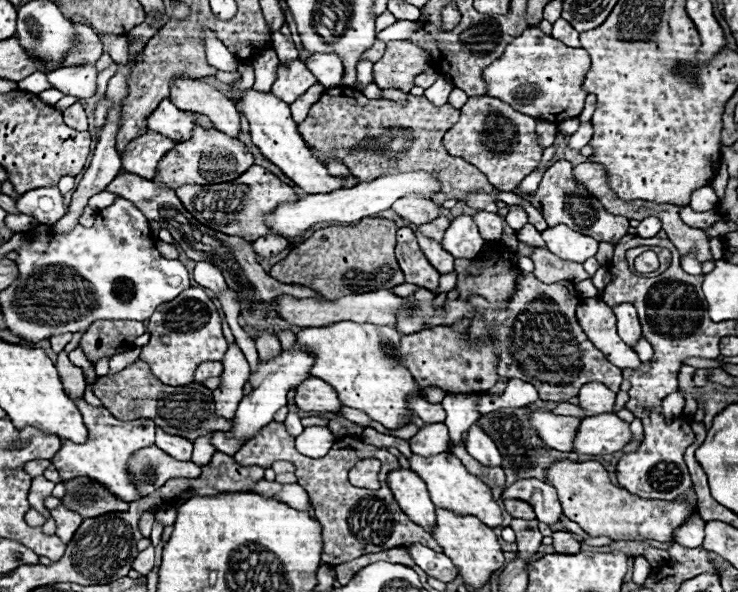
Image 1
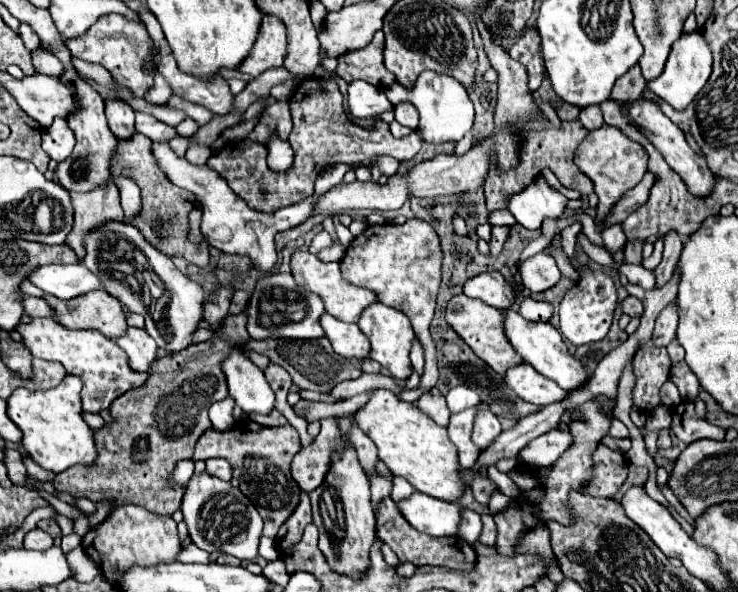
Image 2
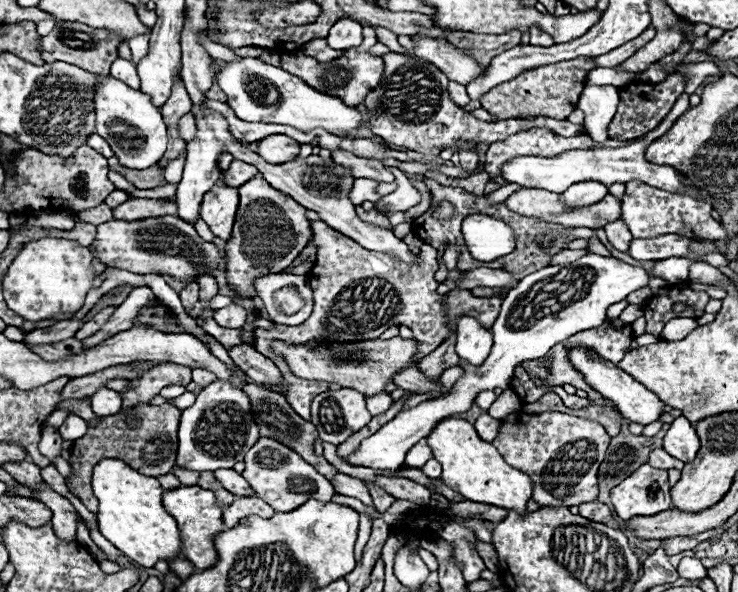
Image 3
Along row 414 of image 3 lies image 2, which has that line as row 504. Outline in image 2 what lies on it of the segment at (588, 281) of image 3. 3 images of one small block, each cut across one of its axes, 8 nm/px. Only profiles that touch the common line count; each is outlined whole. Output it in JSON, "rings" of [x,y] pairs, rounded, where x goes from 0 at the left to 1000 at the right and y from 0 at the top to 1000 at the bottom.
{"rings":[[[558,831],[550,845],[539,848],[542,868],[566,895],[583,905],[612,905],[621,899],[623,855],[588,845],[585,838]]]}

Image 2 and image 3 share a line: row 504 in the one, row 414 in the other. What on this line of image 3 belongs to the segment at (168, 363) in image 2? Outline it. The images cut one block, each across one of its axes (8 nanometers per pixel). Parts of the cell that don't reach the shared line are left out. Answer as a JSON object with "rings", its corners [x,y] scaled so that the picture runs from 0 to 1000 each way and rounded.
{"rings":[[[220,682],[220,686],[187,686],[182,696],[190,706],[187,723],[176,723],[171,713],[168,699],[154,699],[154,703],[141,703],[138,713],[130,723],[119,723],[119,730],[100,747],[100,757],[108,764],[106,777],[98,777],[100,787],[108,784],[108,791],[100,791],[98,801],[89,811],[92,828],[108,841],[108,848],[130,868],[133,861],[133,845],[127,831],[122,828],[122,811],[125,811],[125,787],[130,787],[138,774],[157,774],[171,780],[176,791],[198,801],[198,804],[222,804],[230,801],[238,787],[238,767],[241,767],[241,713],[244,713],[244,693]]]}

